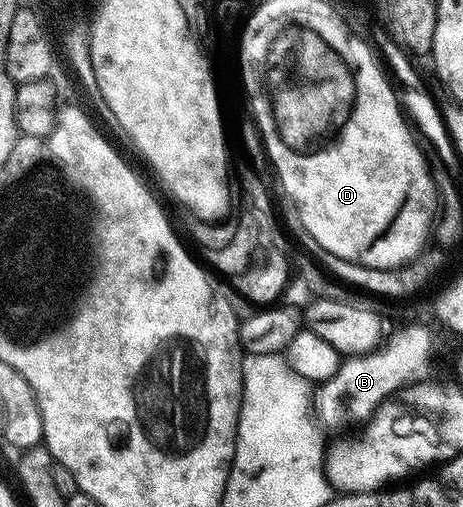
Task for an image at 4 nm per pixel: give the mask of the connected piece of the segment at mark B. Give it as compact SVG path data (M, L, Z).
M416 322L398 327L398 332L376 350L342 359L337 373L312 393L316 419L322 425L332 420L341 424L349 424L352 420L368 421L388 396L428 381L433 368L433 336L422 324Z

